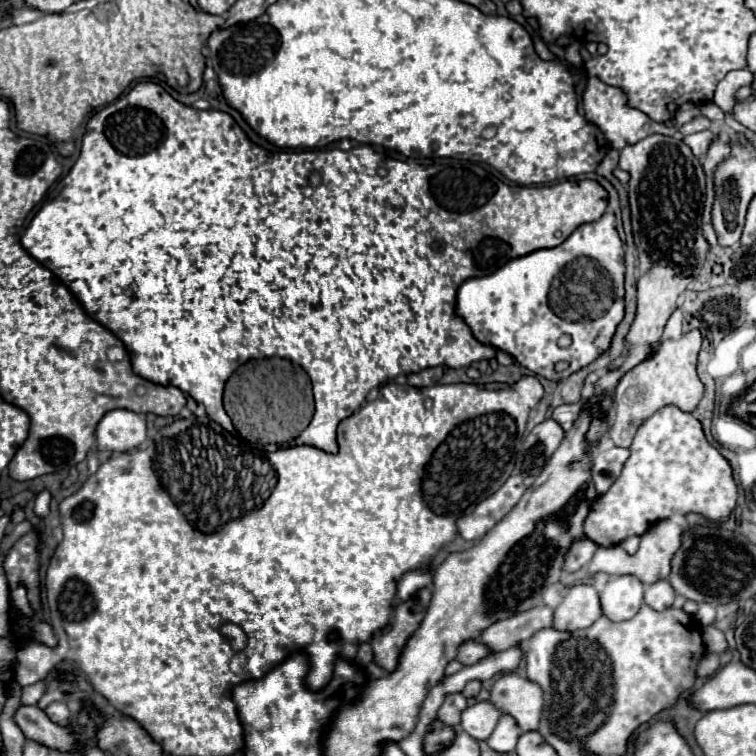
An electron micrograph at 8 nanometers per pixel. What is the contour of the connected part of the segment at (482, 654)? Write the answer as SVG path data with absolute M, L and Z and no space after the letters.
M469 640L469 642L461 644L457 660L463 662L465 666L469 666L469 664L477 664L479 660L487 658L489 654L493 654L493 650L487 648L487 644L479 644L479 640Z

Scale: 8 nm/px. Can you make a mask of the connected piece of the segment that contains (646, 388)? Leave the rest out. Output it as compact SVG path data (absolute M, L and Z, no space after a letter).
M691 330L679 340L663 340L651 354L625 372L613 394L613 408L609 415L609 436L615 446L629 448L637 428L663 406L677 406L683 412L693 412L703 398L703 384L697 376L697 354L701 348L701 332Z

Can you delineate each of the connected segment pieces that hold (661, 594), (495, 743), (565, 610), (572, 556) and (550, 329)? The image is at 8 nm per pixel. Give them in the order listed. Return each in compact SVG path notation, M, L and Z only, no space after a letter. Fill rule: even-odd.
M659 580L655 584L647 584L645 586L643 600L653 610L665 610L665 608L669 608L673 604L673 598L675 598L675 590L671 588L671 584L667 580Z
M503 714L493 730L493 734L487 738L487 744L497 752L511 752L515 750L517 738L521 736L521 728L511 720L511 716Z
M573 586L555 608L555 630L579 630L591 626L601 616L599 594L593 586Z
M583 536L583 540L575 540L575 544L571 544L571 548L567 550L567 556L565 556L565 562L563 562L563 570L565 572L577 572L581 570L583 566L589 564L591 556L595 554L599 546L589 540L587 536Z
M605 212L599 220L595 222L589 222L589 224L581 224L563 244L555 246L555 248L541 248L541 250L535 250L527 256L519 256L515 260L509 260L503 268L499 268L497 272L489 274L489 276L481 276L481 278L469 278L465 280L459 290L457 290L457 314L469 324L473 336L481 342L481 344L487 344L487 346L493 346L493 348L499 348L507 354L511 354L515 358L515 362L523 368L527 368L529 372L537 374L537 376L543 376L547 380L563 380L567 376L571 376L573 372L581 370L583 366L591 364L593 360L597 360L603 352L609 350L611 346L611 338L619 326L619 322L623 320L623 308L625 308L625 302L623 302L623 296L625 296L625 290L623 290L623 280L625 280L625 250L623 250L623 242L617 234L617 228L615 228L615 214L613 212ZM561 334L569 334L573 338L573 344L569 348L559 348L557 346L557 340ZM557 362L569 362L569 366L563 370L563 372L555 372L555 364Z

